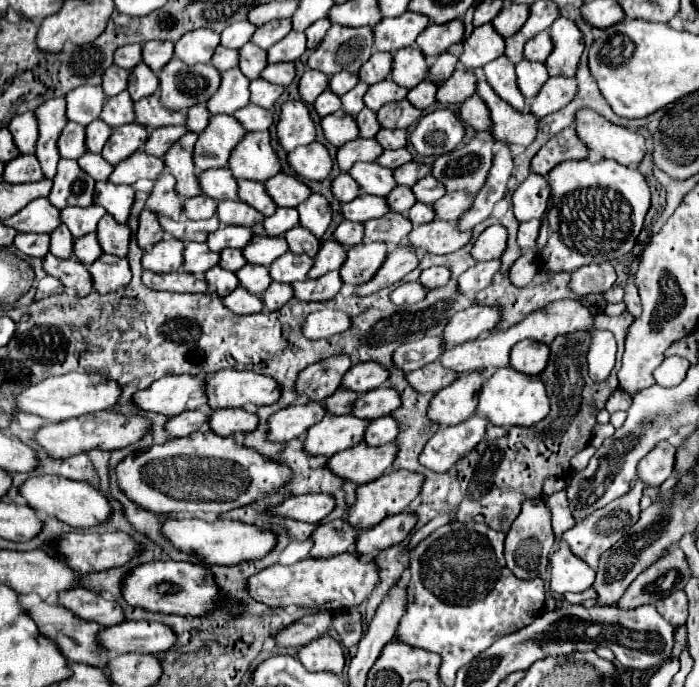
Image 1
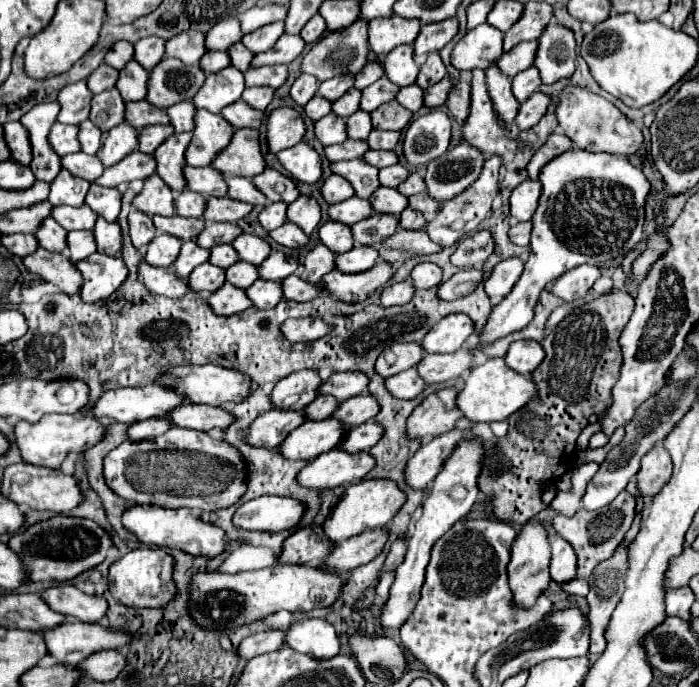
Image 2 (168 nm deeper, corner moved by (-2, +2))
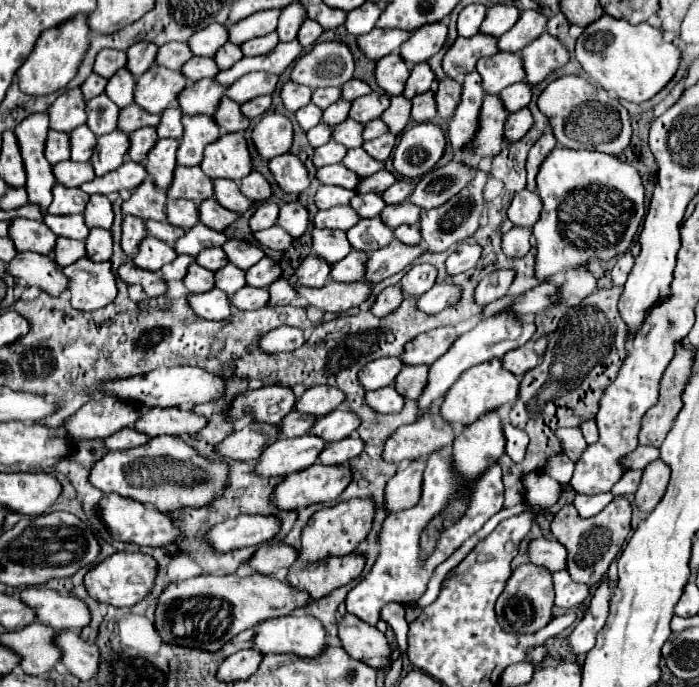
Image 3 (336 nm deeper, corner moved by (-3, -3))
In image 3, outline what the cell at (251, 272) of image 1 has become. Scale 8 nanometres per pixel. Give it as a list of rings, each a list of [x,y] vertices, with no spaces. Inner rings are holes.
[[[228,263],[226,267],[218,269],[218,273],[214,273],[214,285],[216,285],[218,289],[222,289],[224,293],[232,295],[232,293],[236,293],[238,289],[242,289],[242,287],[246,285],[244,271]]]

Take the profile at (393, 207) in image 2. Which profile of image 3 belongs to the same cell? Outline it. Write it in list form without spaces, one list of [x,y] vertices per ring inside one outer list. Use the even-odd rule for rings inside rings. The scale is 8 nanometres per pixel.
[[[366,193],[366,195],[354,195],[350,201],[350,207],[358,213],[358,217],[378,217],[380,211],[384,209],[384,201],[376,193]]]

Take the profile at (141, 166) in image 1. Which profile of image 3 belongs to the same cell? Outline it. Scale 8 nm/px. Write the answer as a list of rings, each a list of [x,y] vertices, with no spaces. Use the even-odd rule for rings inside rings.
[[[126,161],[116,171],[104,175],[104,177],[96,177],[94,181],[90,181],[86,185],[80,185],[80,189],[88,195],[94,195],[94,193],[108,195],[108,193],[120,191],[120,189],[130,189],[132,191],[146,179],[146,175],[148,173],[146,173],[144,165],[134,163],[134,161]]]

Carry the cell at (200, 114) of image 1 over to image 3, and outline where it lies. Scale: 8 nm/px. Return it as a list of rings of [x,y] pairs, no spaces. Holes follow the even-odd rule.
[[[176,105],[168,107],[164,113],[162,113],[162,119],[156,127],[156,133],[158,137],[172,137],[172,139],[180,139],[182,137],[182,113]]]

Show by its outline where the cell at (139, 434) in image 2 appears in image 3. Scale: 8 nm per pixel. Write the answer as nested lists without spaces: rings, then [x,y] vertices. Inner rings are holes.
[[[126,427],[126,429],[120,429],[118,433],[114,433],[112,437],[102,439],[102,441],[104,441],[108,451],[118,451],[118,449],[130,449],[130,447],[144,445],[144,443],[150,441],[150,437],[144,435],[144,433],[138,433],[132,427]]]

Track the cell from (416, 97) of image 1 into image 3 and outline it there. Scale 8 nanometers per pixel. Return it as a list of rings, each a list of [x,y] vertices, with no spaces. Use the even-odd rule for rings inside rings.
[[[402,95],[392,97],[390,107],[386,109],[386,113],[382,113],[380,119],[386,123],[386,127],[388,127],[390,133],[398,135],[400,131],[404,131],[404,127],[410,121],[410,101],[404,99]]]

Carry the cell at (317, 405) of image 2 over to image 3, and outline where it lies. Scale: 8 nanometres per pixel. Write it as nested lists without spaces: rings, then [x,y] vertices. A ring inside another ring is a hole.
[[[296,409],[290,411],[282,423],[280,423],[280,429],[282,429],[282,435],[284,437],[302,437],[310,431],[314,423],[314,417],[312,415],[304,415],[304,413],[298,413]]]

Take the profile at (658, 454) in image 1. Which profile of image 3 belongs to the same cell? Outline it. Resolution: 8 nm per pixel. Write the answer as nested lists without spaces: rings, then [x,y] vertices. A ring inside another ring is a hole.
[[[654,461],[644,469],[640,487],[636,491],[636,507],[648,515],[654,511],[654,507],[658,505],[658,501],[662,499],[662,495],[666,493],[668,487],[668,479],[670,479],[670,467],[664,461]]]

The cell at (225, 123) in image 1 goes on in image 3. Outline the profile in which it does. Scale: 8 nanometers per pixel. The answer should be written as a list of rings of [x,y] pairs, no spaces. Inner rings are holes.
[[[184,115],[182,125],[184,125],[184,135],[176,151],[176,161],[178,165],[186,167],[200,165],[202,149],[220,137],[220,129],[214,117],[208,115]]]

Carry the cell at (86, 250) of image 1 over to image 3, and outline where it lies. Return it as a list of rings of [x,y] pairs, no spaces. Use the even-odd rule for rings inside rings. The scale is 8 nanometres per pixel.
[[[66,237],[56,239],[52,259],[58,267],[66,267],[66,265],[70,265],[82,257],[86,257],[84,241],[74,241],[74,239],[66,239]]]

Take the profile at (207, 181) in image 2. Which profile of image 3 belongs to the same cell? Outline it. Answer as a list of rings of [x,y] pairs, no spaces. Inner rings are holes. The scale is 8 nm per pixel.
[[[176,167],[174,179],[168,189],[170,199],[190,199],[190,201],[204,201],[214,197],[212,193],[212,179],[200,167]]]

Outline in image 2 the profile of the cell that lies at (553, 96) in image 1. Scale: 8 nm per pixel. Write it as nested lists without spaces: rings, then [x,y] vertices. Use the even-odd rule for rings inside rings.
[[[535,92],[529,100],[525,100],[519,106],[519,114],[515,118],[519,130],[529,130],[531,126],[535,126],[545,114],[545,108],[549,108],[549,102],[551,102],[551,96],[547,96],[545,92]]]

